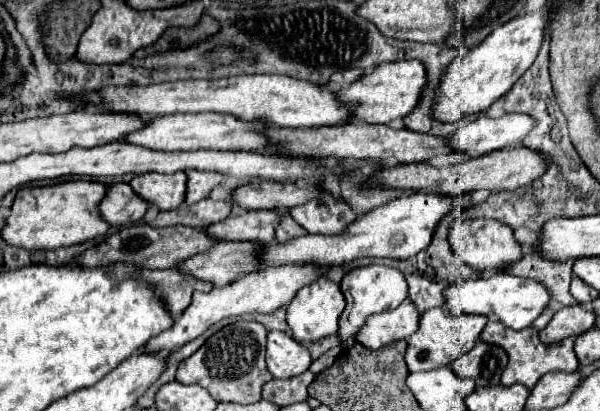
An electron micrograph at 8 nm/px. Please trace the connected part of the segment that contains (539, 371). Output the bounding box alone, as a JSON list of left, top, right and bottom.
[480,322,578,390]

